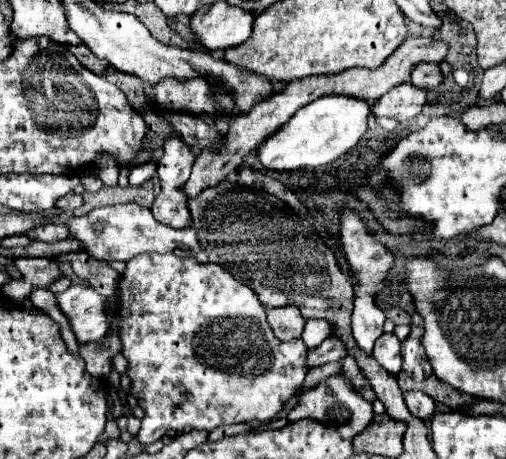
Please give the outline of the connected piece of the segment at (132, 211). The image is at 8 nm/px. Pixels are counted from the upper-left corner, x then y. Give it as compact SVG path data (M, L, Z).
M135 203L101 207L101 209L93 209L85 217L75 217L69 221L69 235L79 239L85 245L85 251L99 261L129 261L131 257L139 253L161 253L163 255L175 249L193 251L193 255L201 251L201 245L195 237L193 227L173 229L169 225L163 225L151 215L149 209L139 207Z

